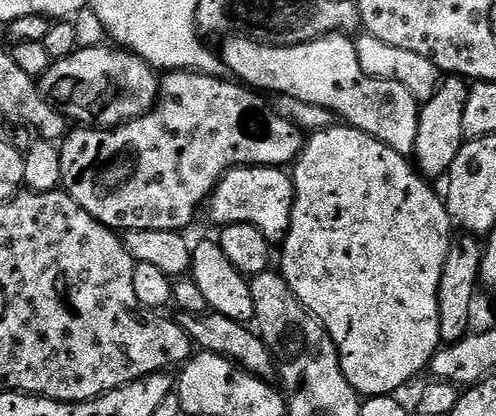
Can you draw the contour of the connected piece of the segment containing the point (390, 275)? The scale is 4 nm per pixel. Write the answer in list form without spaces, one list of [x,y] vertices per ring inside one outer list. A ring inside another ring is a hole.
[[[336,123],[331,129],[313,132],[307,138],[300,156],[296,158],[290,176],[293,191],[292,214],[288,234],[284,236],[278,249],[278,271],[286,279],[290,291],[294,291],[297,299],[307,307],[308,312],[323,323],[324,329],[336,345],[342,371],[350,387],[354,387],[364,399],[399,394],[401,392],[399,389],[407,381],[414,380],[423,369],[425,372],[431,366],[432,356],[442,345],[438,331],[438,283],[442,283],[442,267],[446,263],[448,242],[454,233],[445,198],[441,194],[439,197],[428,186],[431,184],[417,172],[409,158],[394,151],[386,143],[366,135],[361,129],[352,128],[347,123]]]

